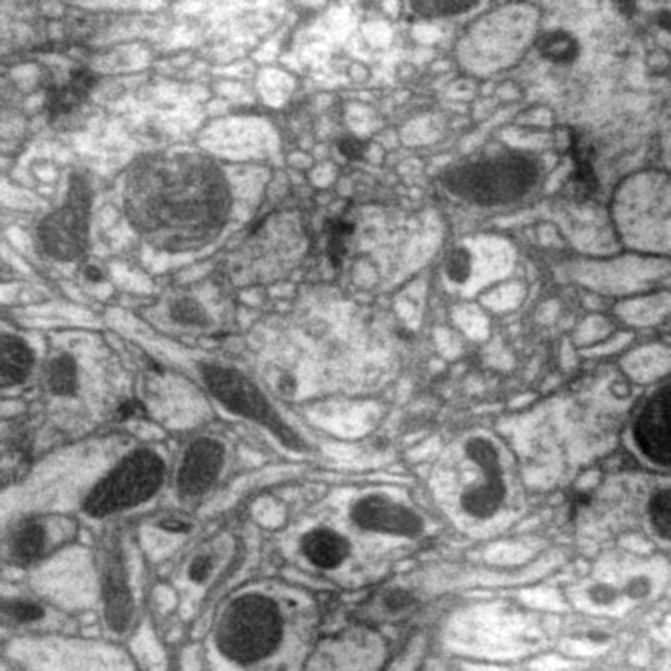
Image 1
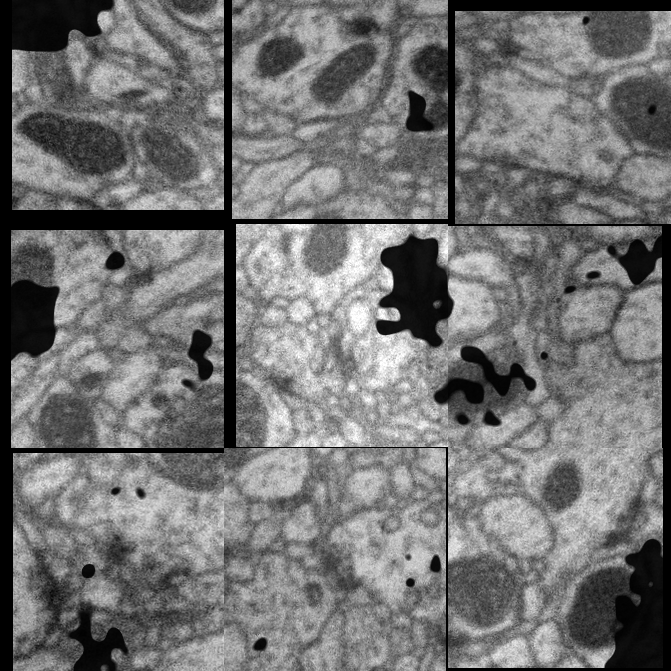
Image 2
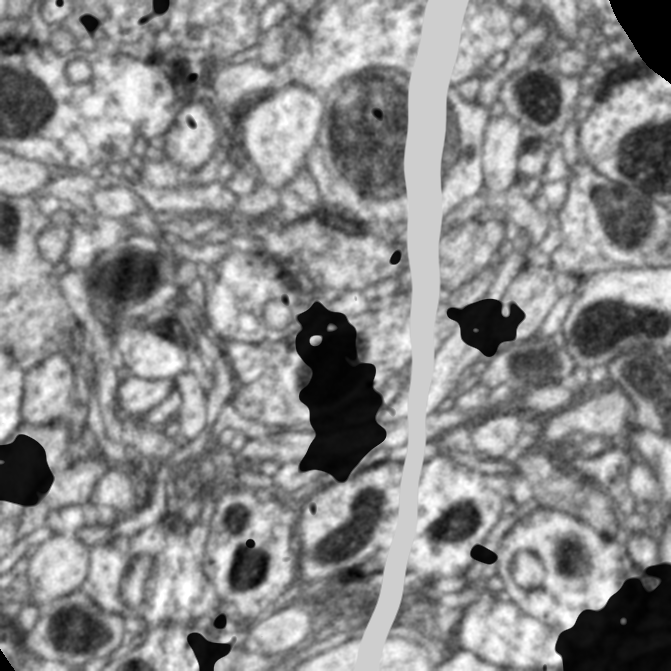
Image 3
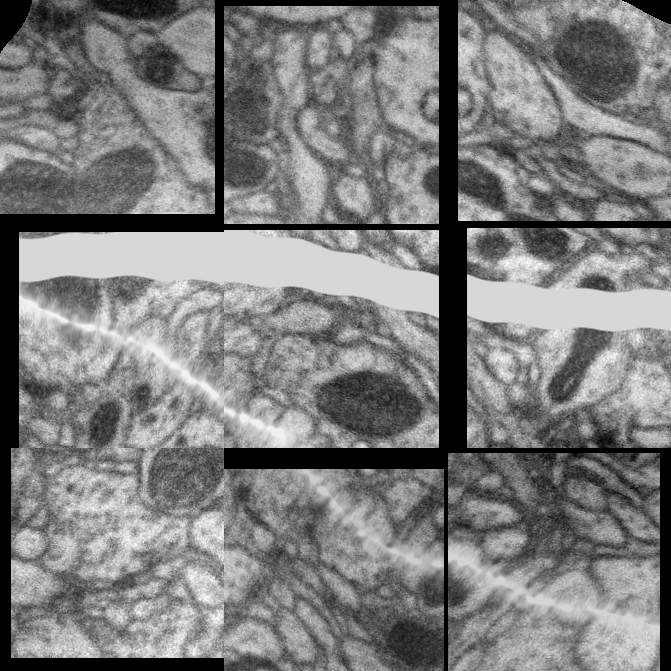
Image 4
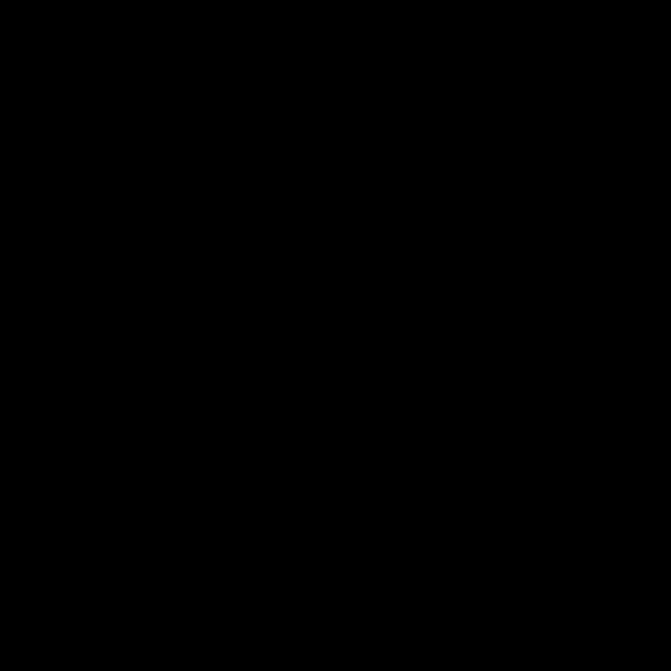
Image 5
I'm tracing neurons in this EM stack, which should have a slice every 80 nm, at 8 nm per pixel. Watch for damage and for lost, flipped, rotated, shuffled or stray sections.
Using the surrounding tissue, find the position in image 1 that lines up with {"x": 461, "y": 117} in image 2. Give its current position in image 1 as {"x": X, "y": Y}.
{"x": 507, "y": 454}

